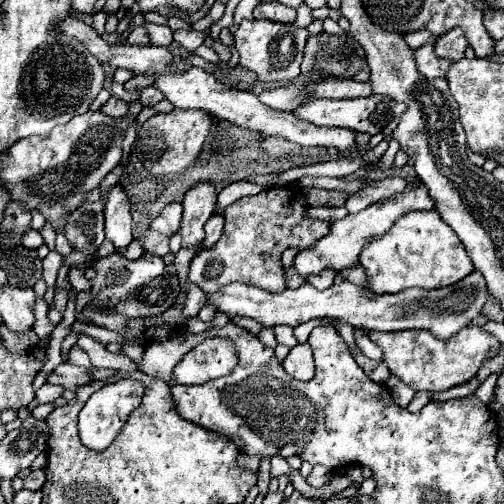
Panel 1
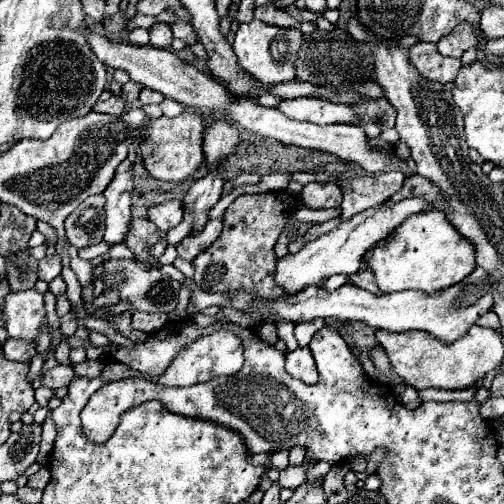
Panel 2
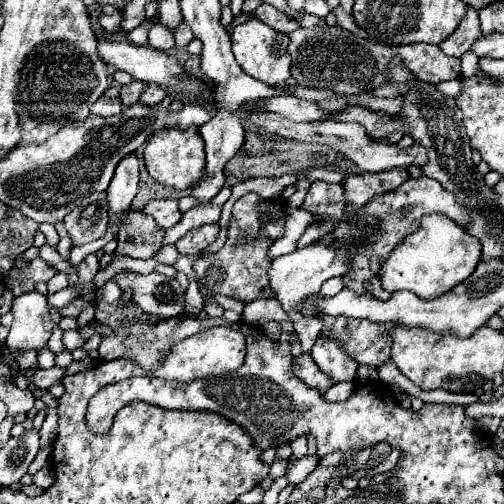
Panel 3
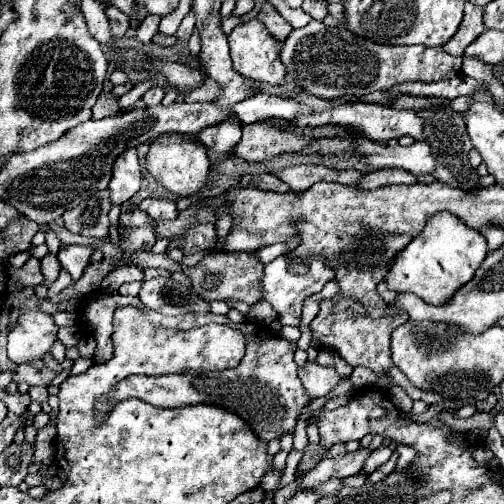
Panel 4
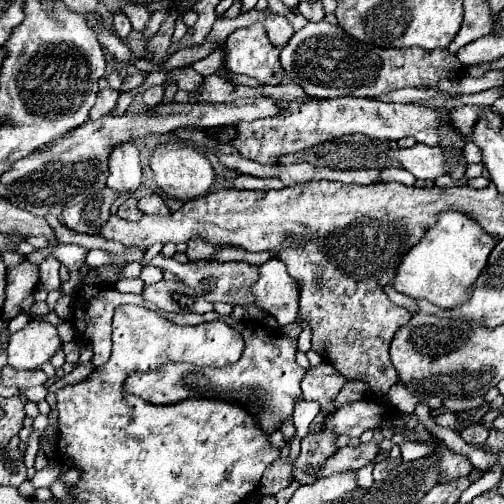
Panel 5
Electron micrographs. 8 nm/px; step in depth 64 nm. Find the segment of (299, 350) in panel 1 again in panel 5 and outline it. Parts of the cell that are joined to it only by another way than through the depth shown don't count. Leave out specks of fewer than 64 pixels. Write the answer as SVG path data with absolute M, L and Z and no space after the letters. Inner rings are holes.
M324 362L306 372L302 380L302 396L304 400L318 402L324 418L328 418L336 412L334 400L344 384L346 378L340 376L340 372L336 372L328 362Z

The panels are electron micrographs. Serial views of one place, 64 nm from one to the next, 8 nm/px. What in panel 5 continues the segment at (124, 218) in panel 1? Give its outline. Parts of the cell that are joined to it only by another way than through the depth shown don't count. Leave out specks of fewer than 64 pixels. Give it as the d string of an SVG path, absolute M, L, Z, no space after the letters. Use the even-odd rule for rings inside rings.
M120 142L110 148L108 186L118 192L134 192L140 186L142 170L134 142Z

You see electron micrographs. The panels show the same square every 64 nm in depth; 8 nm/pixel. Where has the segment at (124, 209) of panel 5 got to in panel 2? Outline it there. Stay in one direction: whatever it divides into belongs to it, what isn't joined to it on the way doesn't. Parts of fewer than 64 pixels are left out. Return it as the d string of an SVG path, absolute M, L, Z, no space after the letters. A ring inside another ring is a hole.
M134 218L124 238L136 260L156 260L166 248L166 232L160 232L148 218Z

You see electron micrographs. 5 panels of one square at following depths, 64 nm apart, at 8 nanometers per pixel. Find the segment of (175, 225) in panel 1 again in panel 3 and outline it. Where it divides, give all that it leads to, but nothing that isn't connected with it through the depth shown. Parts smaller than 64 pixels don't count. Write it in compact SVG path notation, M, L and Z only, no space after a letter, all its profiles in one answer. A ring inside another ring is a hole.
M152 200L144 206L144 212L150 214L156 220L156 224L164 230L172 228L182 218L176 200Z

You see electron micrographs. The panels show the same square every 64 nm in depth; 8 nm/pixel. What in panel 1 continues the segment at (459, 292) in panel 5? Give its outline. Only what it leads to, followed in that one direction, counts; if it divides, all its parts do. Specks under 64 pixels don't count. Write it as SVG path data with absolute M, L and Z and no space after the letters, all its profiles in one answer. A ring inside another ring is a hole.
M436 210L412 212L402 216L388 234L380 236L364 248L360 256L360 264L366 268L370 290L376 294L394 294L404 288L440 288L448 284L456 284L470 272L474 272L474 264L462 244L462 240L452 232L452 228L440 218Z

